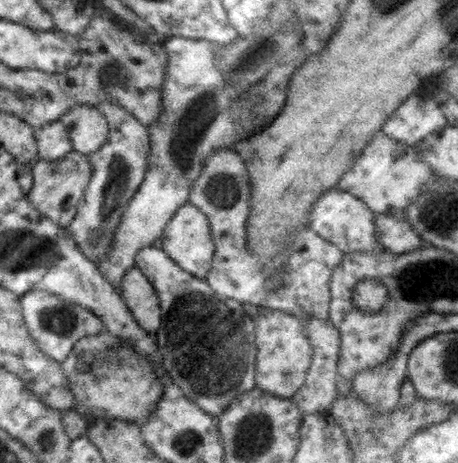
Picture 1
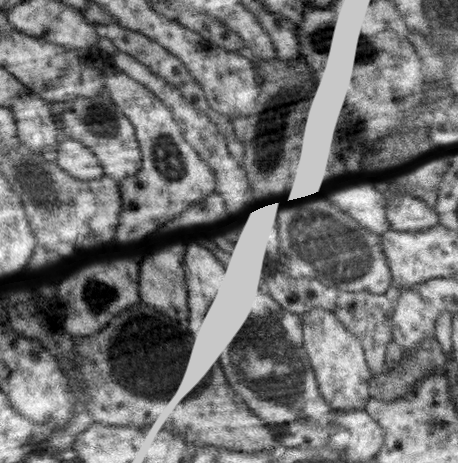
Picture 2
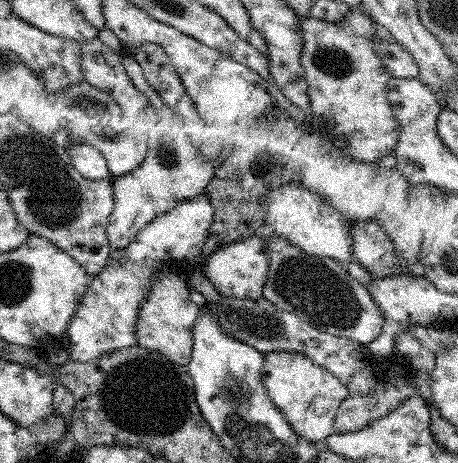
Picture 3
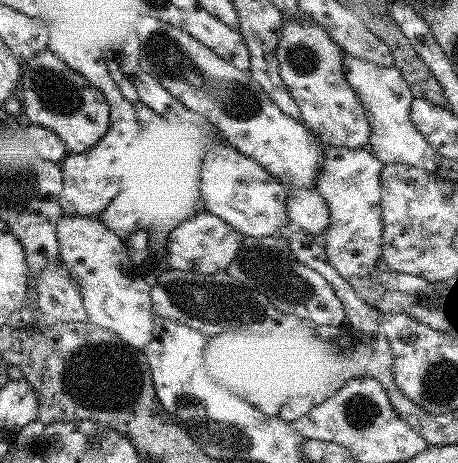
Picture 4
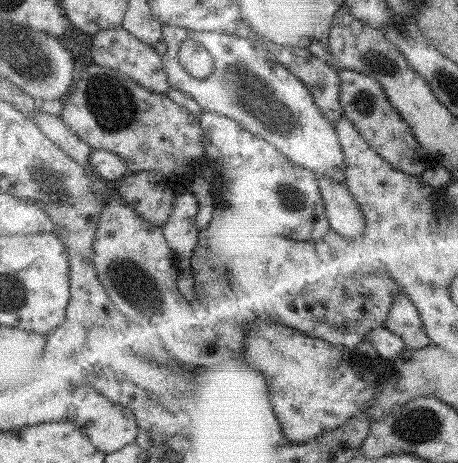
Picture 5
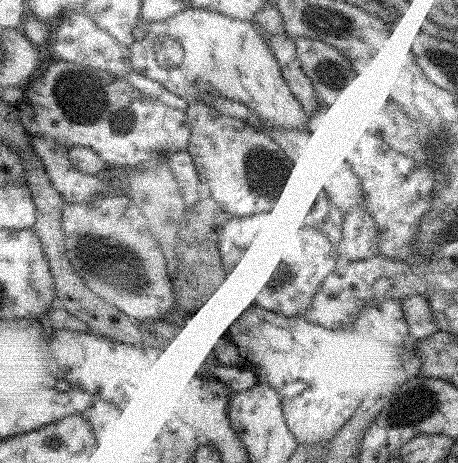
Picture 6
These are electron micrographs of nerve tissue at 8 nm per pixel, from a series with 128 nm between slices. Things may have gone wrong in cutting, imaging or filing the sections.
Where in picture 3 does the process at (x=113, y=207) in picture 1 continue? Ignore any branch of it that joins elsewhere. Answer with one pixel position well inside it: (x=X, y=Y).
(x=171, y=173)

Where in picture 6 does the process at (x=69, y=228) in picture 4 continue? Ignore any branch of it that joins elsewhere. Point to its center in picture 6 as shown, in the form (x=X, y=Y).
(x=109, y=244)

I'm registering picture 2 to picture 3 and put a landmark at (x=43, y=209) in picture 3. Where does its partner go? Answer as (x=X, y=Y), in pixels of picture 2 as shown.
(x=37, y=216)

